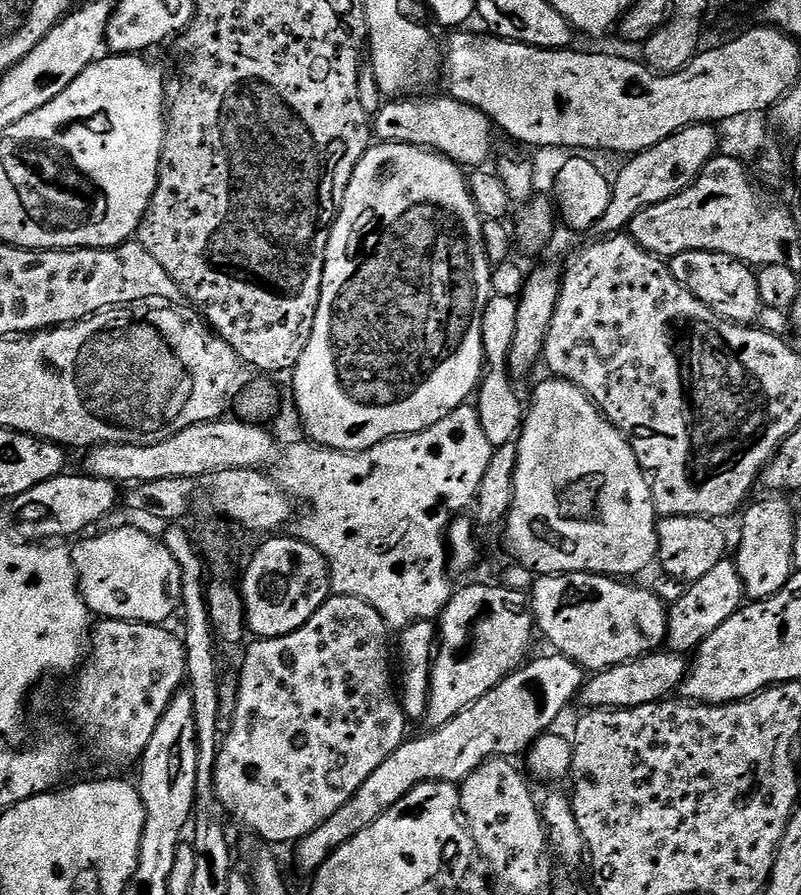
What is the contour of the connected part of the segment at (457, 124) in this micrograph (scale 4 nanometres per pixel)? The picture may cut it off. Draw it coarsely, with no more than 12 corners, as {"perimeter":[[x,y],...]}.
{"perimeter":[[447,94],[392,98],[370,124],[386,144],[461,166],[492,152],[492,121]]}

